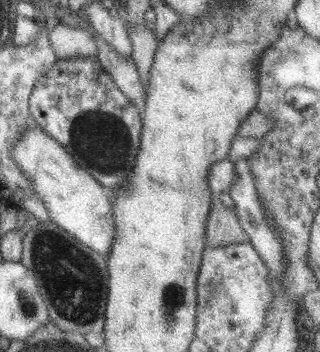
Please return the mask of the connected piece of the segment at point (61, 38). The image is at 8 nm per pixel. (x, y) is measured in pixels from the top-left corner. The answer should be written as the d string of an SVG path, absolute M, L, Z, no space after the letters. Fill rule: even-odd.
M54 23L50 40L61 59L92 57L100 60L100 48L91 31Z

